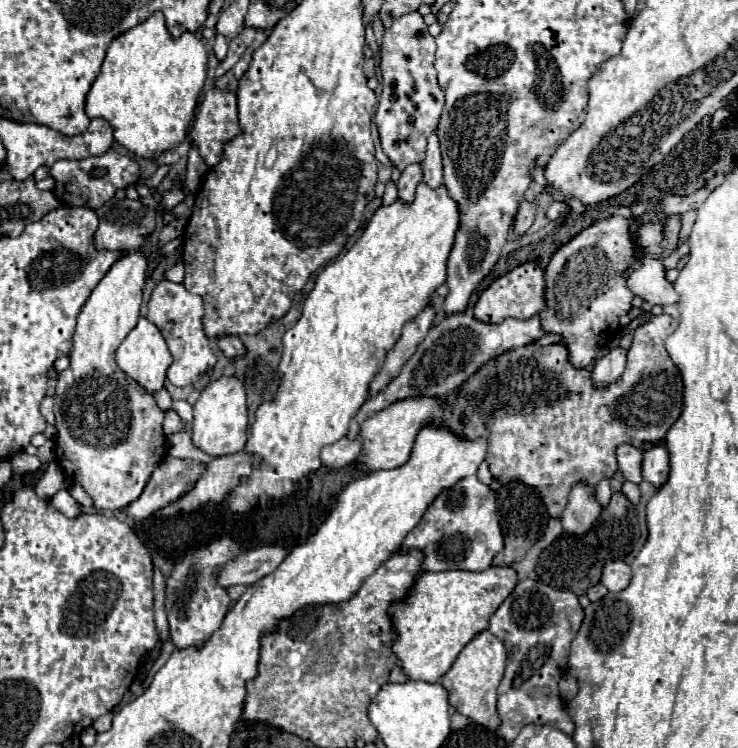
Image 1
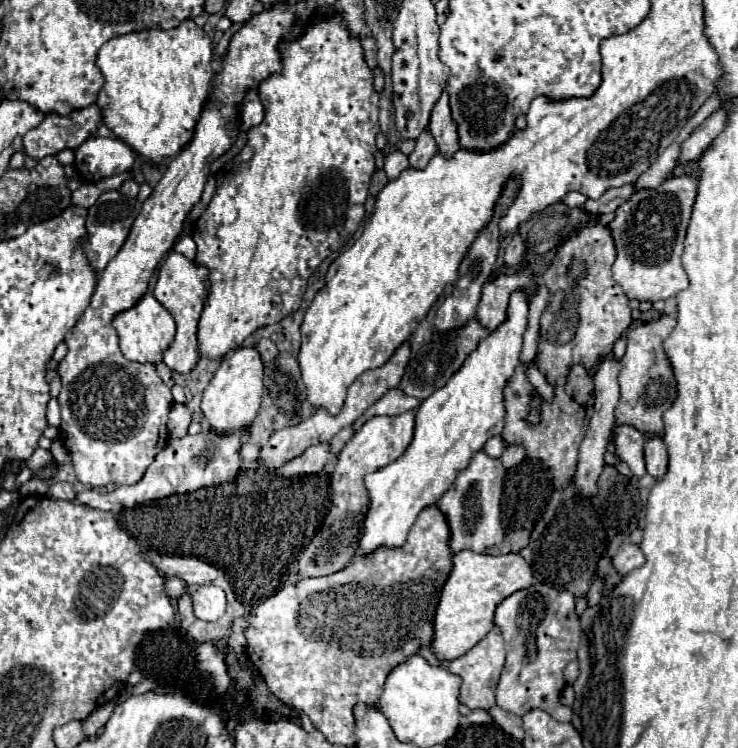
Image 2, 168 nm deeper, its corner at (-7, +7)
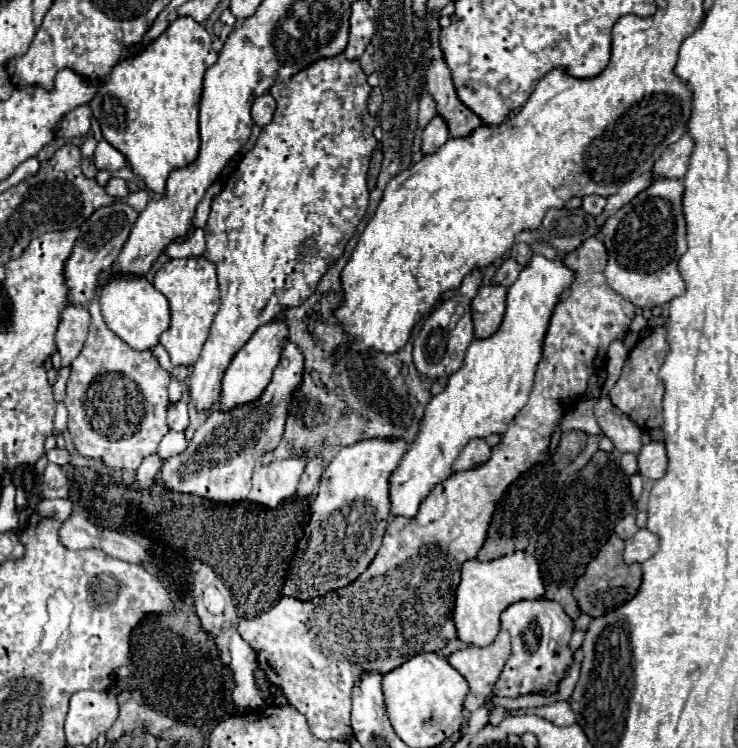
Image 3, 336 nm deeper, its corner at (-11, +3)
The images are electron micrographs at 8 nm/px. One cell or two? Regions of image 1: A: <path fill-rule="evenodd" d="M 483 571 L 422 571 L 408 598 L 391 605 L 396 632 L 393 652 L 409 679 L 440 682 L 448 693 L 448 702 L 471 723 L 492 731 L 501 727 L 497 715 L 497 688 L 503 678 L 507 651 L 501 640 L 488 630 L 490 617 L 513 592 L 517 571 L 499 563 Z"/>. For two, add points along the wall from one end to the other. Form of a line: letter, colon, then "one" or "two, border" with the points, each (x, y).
A: two, border (487, 629), (480, 631), (456, 655), (456, 658), (440, 678), (440, 681)

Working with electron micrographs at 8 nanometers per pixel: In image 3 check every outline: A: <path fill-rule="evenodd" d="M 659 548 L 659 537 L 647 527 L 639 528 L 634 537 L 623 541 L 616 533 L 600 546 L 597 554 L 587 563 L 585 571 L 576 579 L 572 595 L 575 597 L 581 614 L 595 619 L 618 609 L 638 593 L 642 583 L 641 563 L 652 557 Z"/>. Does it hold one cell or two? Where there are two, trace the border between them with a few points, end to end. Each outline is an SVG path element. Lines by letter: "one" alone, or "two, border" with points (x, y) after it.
A: two, border (625, 542), (622, 551), (623, 559), (628, 563), (640, 563)

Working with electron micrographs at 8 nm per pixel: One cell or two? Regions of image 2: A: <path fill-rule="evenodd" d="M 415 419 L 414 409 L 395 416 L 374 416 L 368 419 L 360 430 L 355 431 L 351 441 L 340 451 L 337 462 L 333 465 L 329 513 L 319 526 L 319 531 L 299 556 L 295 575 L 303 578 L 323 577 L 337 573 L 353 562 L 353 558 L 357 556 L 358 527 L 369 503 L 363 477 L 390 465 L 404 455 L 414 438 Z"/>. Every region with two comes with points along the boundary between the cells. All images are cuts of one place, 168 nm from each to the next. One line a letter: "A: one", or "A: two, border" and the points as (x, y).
A: one

